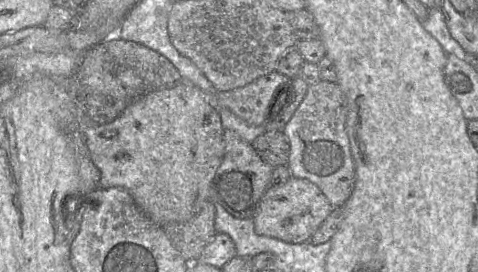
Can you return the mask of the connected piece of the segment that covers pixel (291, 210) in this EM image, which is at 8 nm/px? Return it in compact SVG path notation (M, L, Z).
M291 177L285 184L270 185L266 190L253 216L254 230L259 235L287 243L310 241L333 209L334 206L316 184L305 178Z

